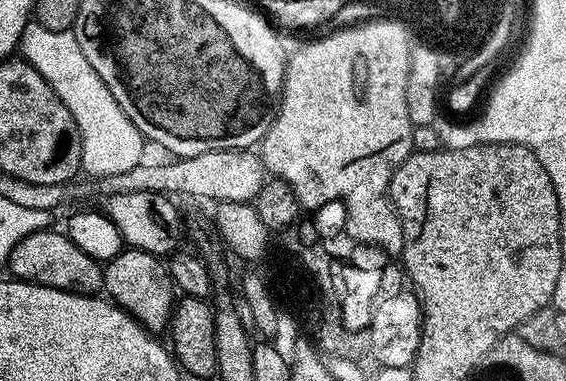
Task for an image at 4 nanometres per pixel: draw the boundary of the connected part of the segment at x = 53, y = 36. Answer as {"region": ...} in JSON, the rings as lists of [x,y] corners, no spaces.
{"region":[[[32,19],[27,21],[22,32],[18,52],[22,60],[30,63],[46,79],[73,118],[82,147],[80,166],[85,173],[87,171],[93,179],[100,179],[127,173],[140,164],[138,153],[145,146],[145,138],[117,106],[112,92],[82,54],[74,30],[49,31]]]}

